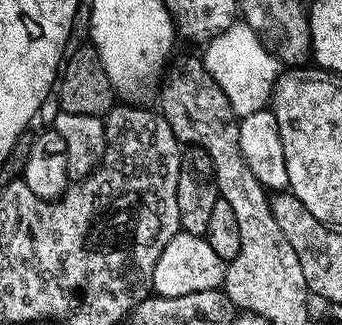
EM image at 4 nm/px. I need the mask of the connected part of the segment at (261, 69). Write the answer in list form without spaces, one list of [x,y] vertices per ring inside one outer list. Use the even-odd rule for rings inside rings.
[[[237,21],[219,36],[205,44],[202,62],[205,69],[232,103],[235,116],[244,118],[253,111],[267,108],[273,98],[273,89],[282,74],[282,62],[250,24]]]

